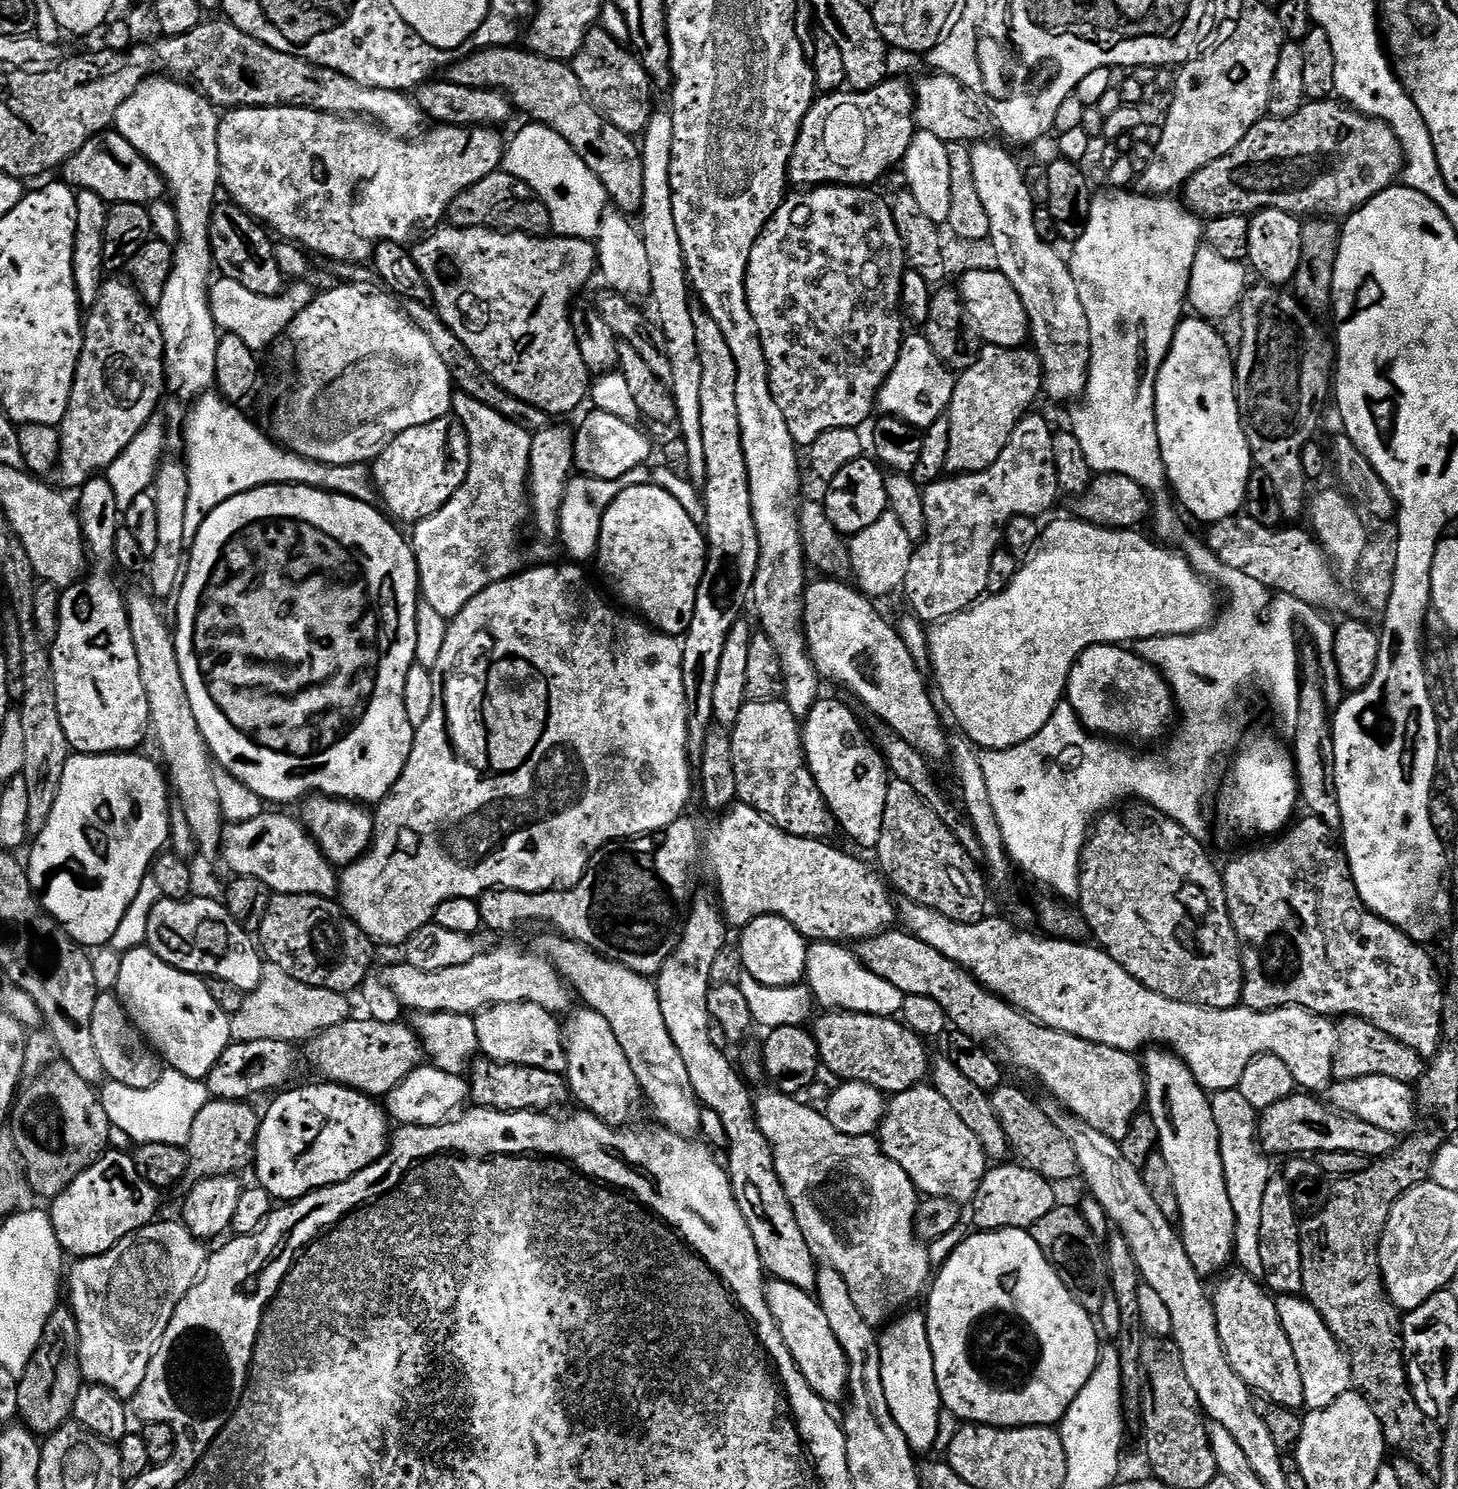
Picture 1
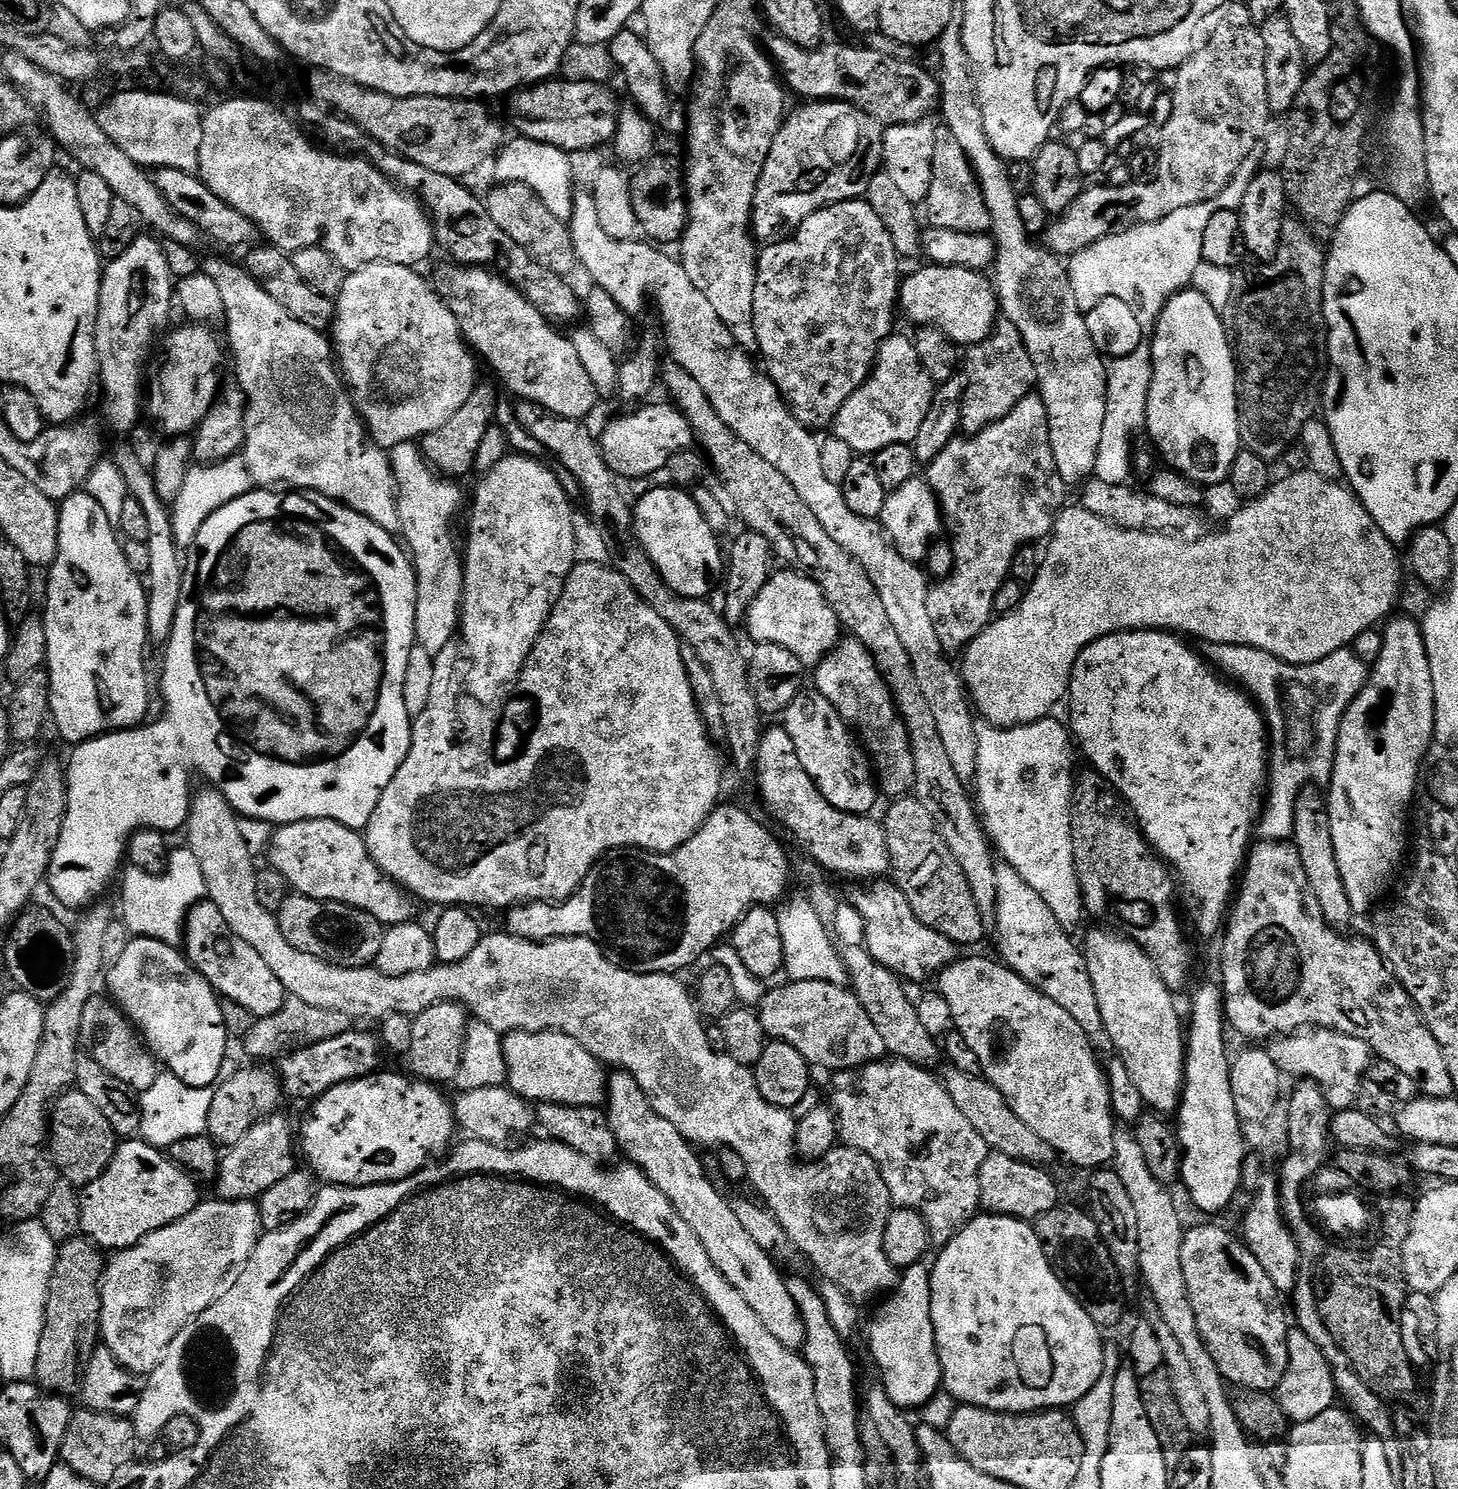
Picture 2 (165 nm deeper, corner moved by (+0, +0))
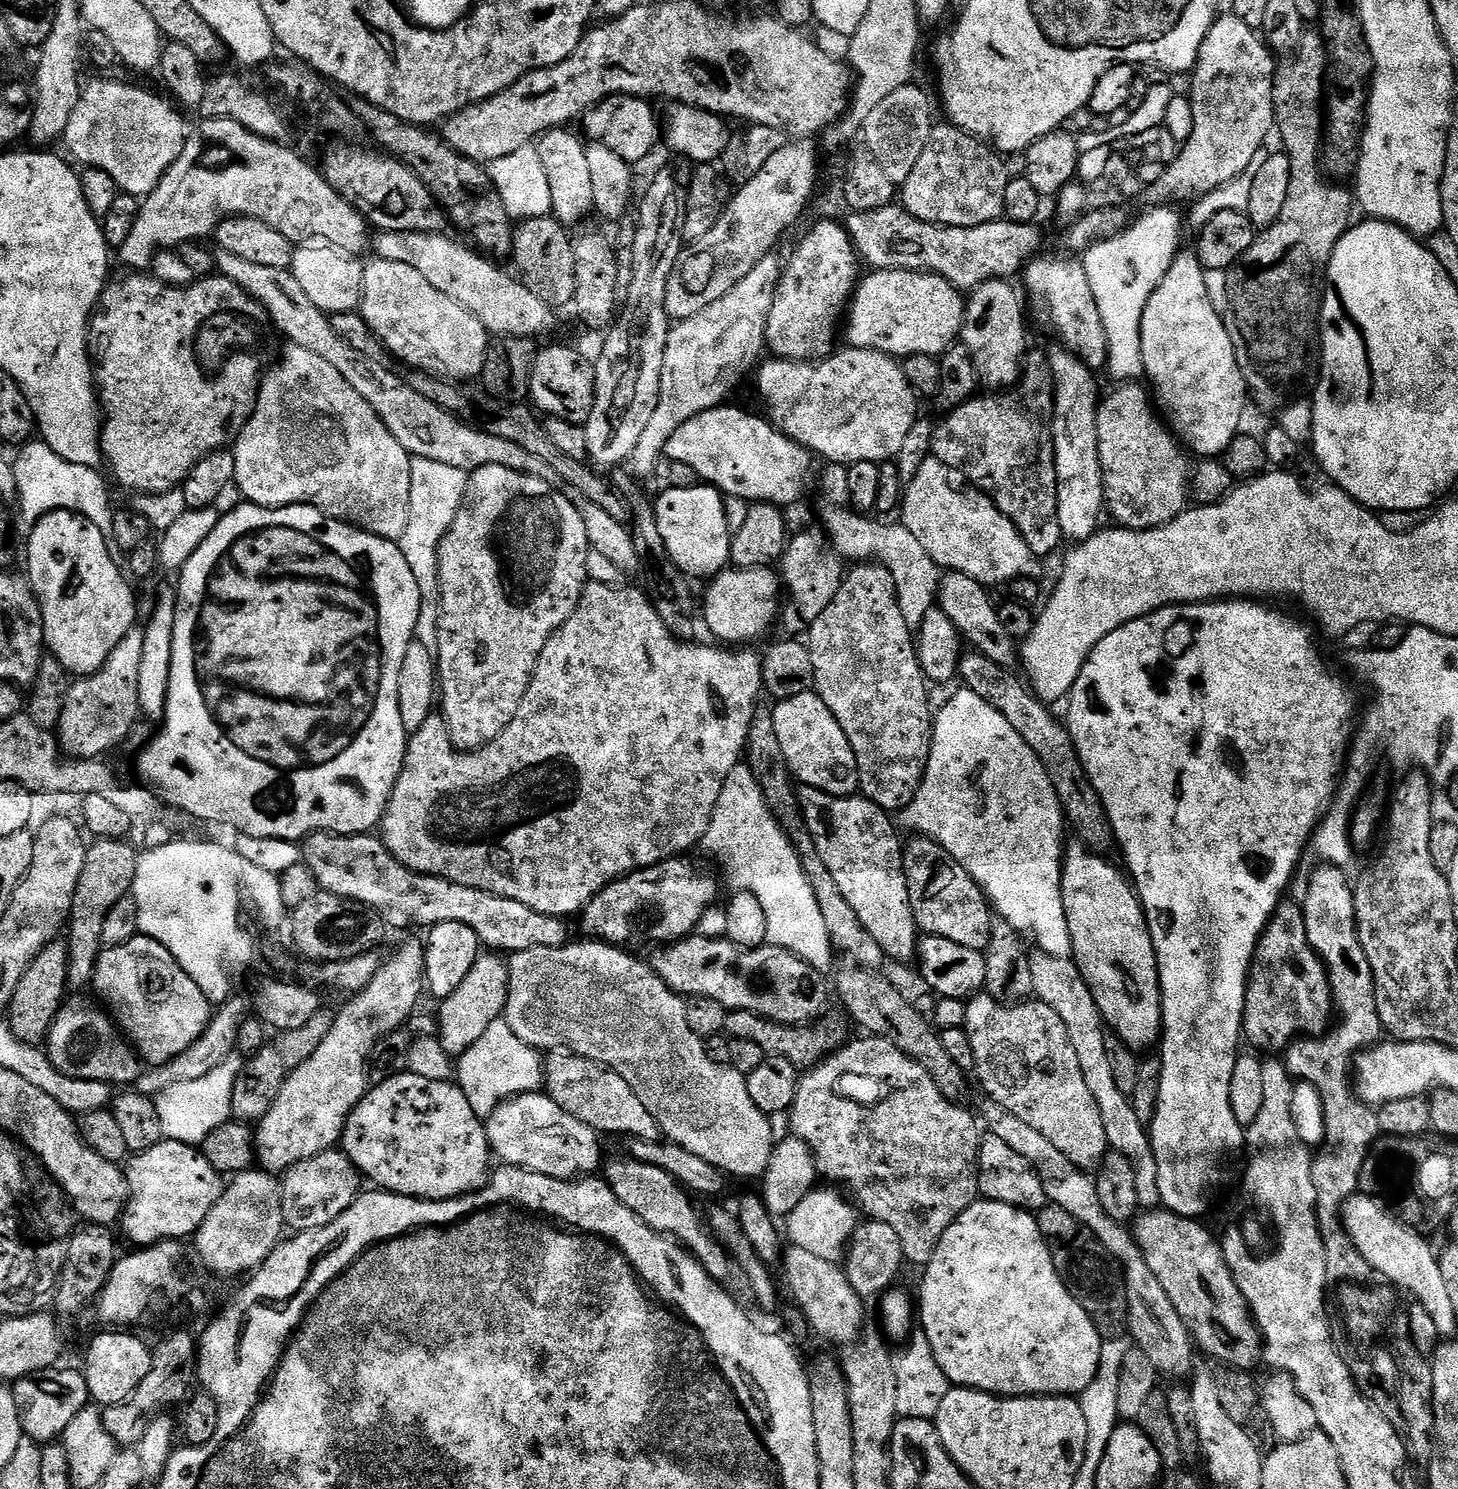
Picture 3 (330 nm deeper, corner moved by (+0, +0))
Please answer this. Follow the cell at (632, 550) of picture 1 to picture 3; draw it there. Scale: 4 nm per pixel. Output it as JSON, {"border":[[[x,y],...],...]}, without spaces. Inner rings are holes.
{"border":[[[703,482],[695,484],[693,488],[665,487],[660,497],[655,497],[654,507],[658,530],[662,533],[662,542],[666,542],[668,556],[683,570],[689,578],[708,576],[715,578],[729,567],[732,558],[733,529],[728,529],[728,512],[724,509],[725,497],[717,488]]]}

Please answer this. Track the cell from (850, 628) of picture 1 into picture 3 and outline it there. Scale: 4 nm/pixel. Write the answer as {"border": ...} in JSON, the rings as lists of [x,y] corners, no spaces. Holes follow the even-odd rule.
{"border":[[[737,568],[725,570],[711,581],[702,596],[702,624],[709,628],[720,641],[728,646],[748,646],[751,640],[760,640],[772,628],[776,611],[782,604],[782,580],[772,568]]]}

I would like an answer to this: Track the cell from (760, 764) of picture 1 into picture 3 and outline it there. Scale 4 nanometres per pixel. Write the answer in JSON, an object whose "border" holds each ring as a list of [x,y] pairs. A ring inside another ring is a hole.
{"border":[[[807,786],[799,789],[798,812],[814,838],[818,858],[826,862],[826,870],[838,882],[842,898],[850,902],[850,910],[858,914],[858,922],[862,922],[870,938],[882,946],[889,961],[915,961],[918,929],[906,882],[904,844],[893,817],[865,796],[831,796]]]}

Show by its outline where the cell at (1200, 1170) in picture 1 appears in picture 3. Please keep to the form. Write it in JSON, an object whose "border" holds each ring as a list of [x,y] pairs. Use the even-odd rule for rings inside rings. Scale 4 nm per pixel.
{"border":[[[1079,842],[1069,843],[1064,850],[1060,885],[1066,926],[1070,926],[1071,959],[1075,960],[1105,1025],[1127,1048],[1144,1054],[1159,1045],[1164,1026],[1156,951],[1131,879],[1104,859],[1108,858]]]}

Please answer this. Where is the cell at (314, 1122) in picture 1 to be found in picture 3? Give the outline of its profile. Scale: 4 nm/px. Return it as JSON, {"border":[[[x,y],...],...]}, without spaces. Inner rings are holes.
{"border":[[[410,1071],[397,1072],[386,1082],[369,1087],[346,1122],[342,1150],[365,1181],[373,1180],[377,1189],[412,1196],[416,1200],[454,1200],[461,1194],[475,1194],[488,1183],[494,1168],[485,1121],[474,1114],[459,1083],[430,1081]]]}

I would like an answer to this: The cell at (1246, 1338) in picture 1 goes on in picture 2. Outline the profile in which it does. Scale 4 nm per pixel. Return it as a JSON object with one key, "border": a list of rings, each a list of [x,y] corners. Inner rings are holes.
{"border":[[[1200,1224],[1197,1228],[1189,1227],[1183,1233],[1181,1262],[1198,1334],[1201,1335],[1202,1342],[1213,1356],[1225,1381],[1232,1386],[1237,1384],[1240,1390],[1275,1393],[1288,1365],[1290,1320],[1288,1316],[1288,1320],[1284,1317],[1284,1312],[1276,1301],[1278,1293],[1270,1274],[1262,1270],[1258,1258],[1250,1254],[1243,1239],[1236,1237],[1235,1240],[1226,1229],[1219,1228],[1216,1224]]]}

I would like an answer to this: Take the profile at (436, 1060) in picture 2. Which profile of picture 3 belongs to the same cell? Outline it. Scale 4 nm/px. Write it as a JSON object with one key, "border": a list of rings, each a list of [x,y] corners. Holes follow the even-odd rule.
{"border":[[[482,954],[474,962],[474,970],[470,970],[470,974],[466,974],[466,979],[462,982],[462,986],[458,986],[458,990],[454,990],[454,994],[450,994],[446,999],[439,1001],[438,1039],[441,1046],[445,1048],[446,1054],[453,1058],[459,1058],[463,1052],[470,1050],[470,1046],[474,1046],[474,1042],[478,1042],[478,1038],[482,1038],[482,1034],[486,1034],[486,1029],[494,1021],[503,1017],[507,997],[507,959],[500,954]]]}

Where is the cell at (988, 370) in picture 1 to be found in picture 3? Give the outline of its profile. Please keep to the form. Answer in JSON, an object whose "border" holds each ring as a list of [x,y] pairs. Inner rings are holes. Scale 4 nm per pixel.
{"border":[[[1011,279],[988,280],[985,284],[978,285],[967,297],[964,309],[962,343],[972,351],[979,383],[989,384],[992,387],[989,389],[992,390],[1015,388],[1024,374],[1026,357],[1030,352],[1028,324],[1024,321],[1026,296],[1012,283]]]}

